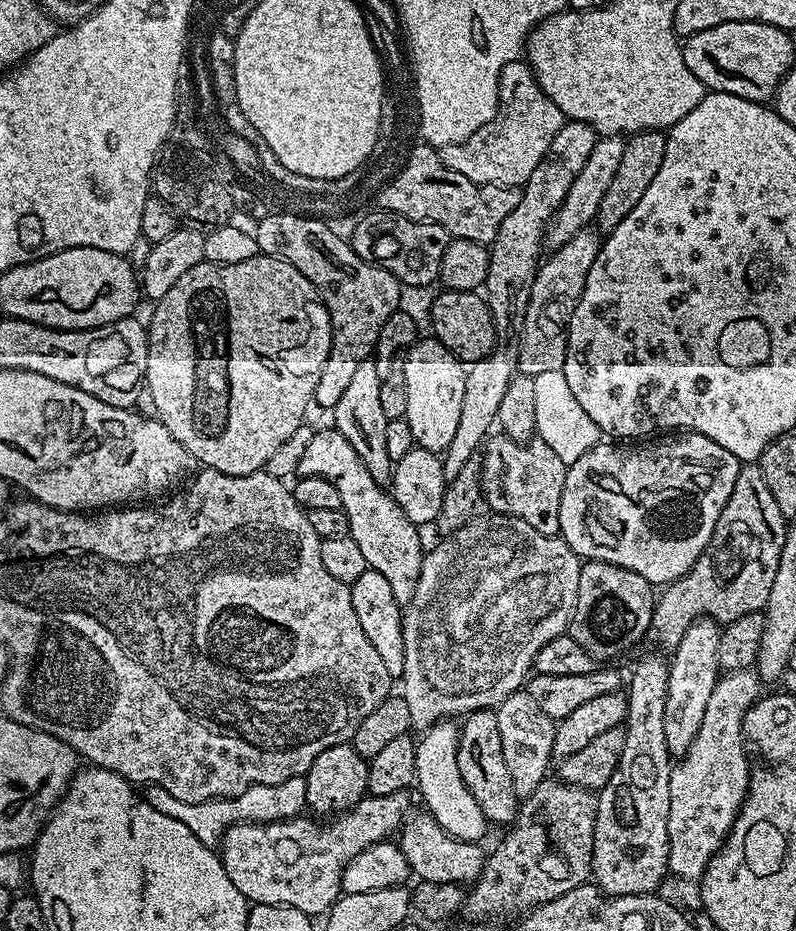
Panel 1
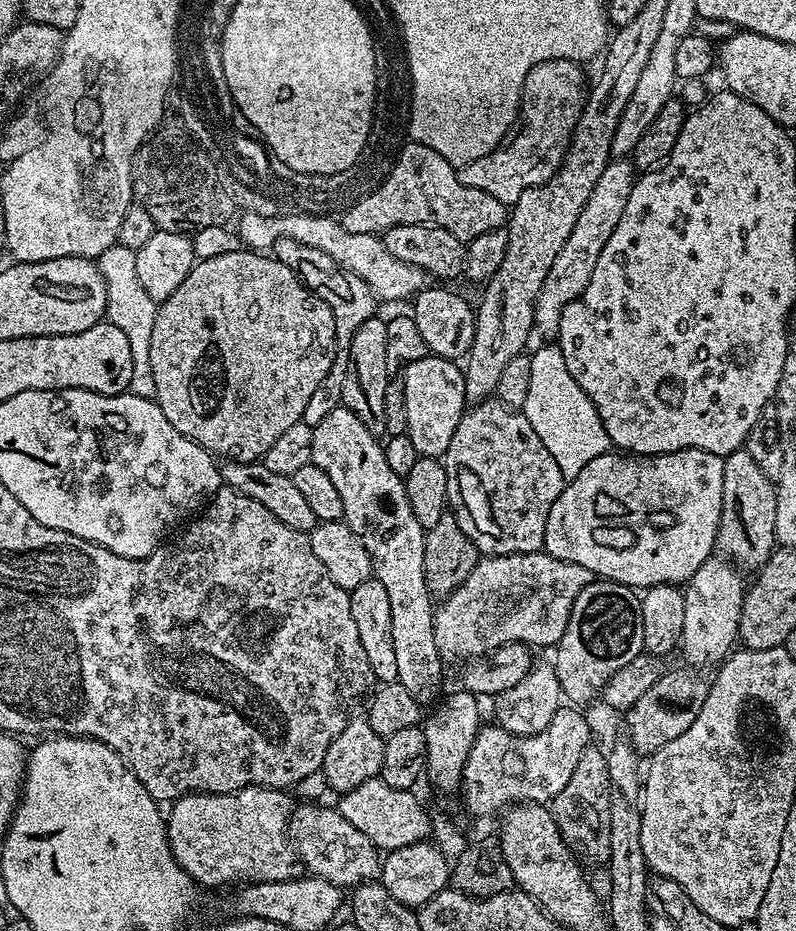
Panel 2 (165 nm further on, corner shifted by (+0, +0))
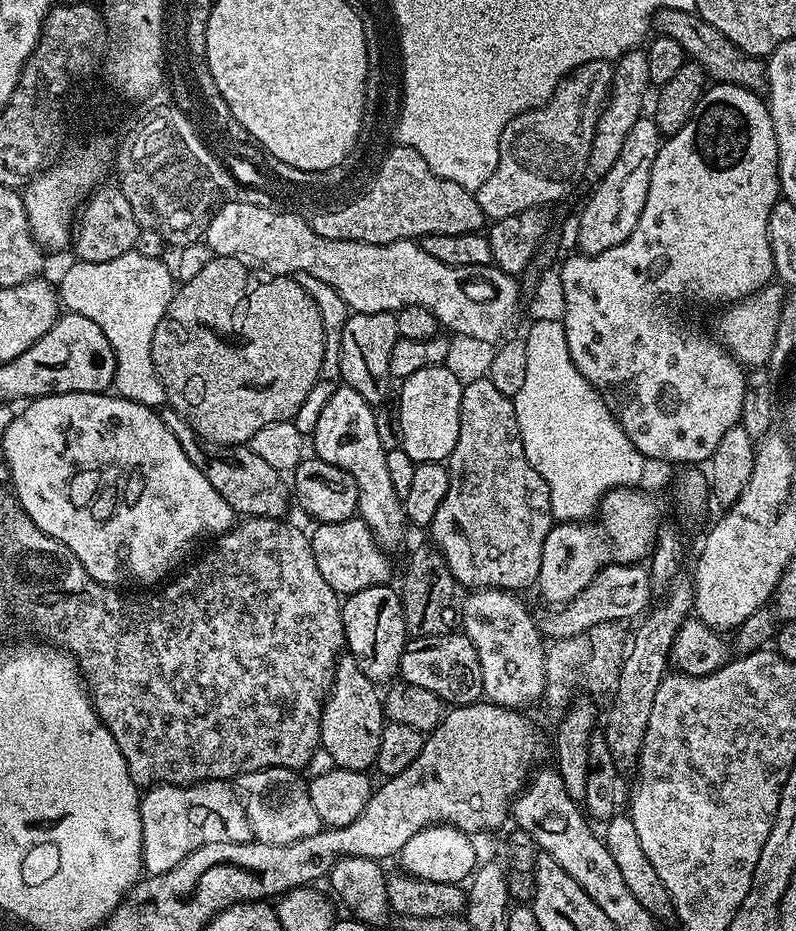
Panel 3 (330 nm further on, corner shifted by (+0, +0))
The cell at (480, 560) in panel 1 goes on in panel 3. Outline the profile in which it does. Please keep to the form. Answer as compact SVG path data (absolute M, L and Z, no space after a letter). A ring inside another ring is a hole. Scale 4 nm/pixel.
M643 563L638 564L605 564L596 577L567 604L553 607L539 621L538 627L545 637L561 640L571 636L583 636L594 626L602 622L629 622L643 617L653 603L654 585Z

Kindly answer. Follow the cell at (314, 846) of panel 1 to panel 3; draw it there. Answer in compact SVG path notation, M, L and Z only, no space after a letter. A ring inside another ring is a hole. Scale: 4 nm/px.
M205 780L203 784L157 784L140 797L142 854L148 876L174 870L182 858L210 842L246 842L253 839L244 805L231 783Z

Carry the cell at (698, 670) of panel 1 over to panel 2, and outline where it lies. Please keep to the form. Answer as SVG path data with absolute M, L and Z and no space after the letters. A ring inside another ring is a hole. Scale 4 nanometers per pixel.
M710 558L683 585L686 614L682 621L680 648L689 660L685 661L696 670L704 670L707 664L716 666L727 660L740 635L746 580L740 577L743 575L727 559L716 559Z

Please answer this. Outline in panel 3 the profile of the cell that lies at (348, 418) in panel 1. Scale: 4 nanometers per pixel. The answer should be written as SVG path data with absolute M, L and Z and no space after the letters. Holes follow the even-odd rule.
M352 312L342 326L340 376L347 387L358 390L362 398L373 406L385 403L388 397L388 383L393 379L390 374L390 350L398 339L396 318L390 312Z

